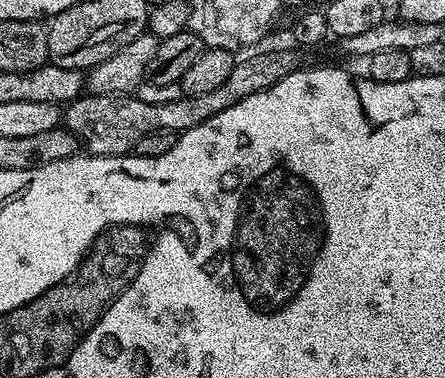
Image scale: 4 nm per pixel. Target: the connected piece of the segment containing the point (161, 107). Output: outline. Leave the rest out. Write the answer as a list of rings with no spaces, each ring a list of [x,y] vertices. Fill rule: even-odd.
[[[269,50],[266,54],[253,54],[250,53],[248,56],[250,58],[245,58],[242,60],[234,61],[233,67],[231,68],[231,76],[227,76],[227,80],[223,80],[223,84],[219,84],[219,88],[214,88],[211,92],[202,92],[199,96],[191,96],[190,94],[182,96],[179,100],[171,100],[167,104],[147,104],[143,100],[139,100],[136,96],[130,96],[128,94],[91,94],[88,92],[82,93],[81,97],[75,99],[73,102],[68,103],[64,107],[63,110],[63,126],[64,129],[70,130],[73,135],[78,140],[78,143],[82,147],[85,146],[90,155],[93,156],[125,156],[130,152],[136,151],[137,145],[139,144],[139,140],[143,140],[143,136],[151,136],[151,132],[159,132],[160,130],[175,130],[175,131],[183,131],[190,130],[191,128],[195,128],[199,124],[203,124],[203,120],[211,120],[211,116],[215,116],[215,112],[223,112],[223,108],[231,108],[231,104],[239,104],[239,100],[243,100],[247,96],[255,96],[259,92],[263,92],[267,88],[271,88],[271,84],[275,84],[279,80],[283,80],[283,76],[287,76],[291,72],[295,72],[299,69],[299,62],[297,62],[297,58],[292,54],[289,50]]]

